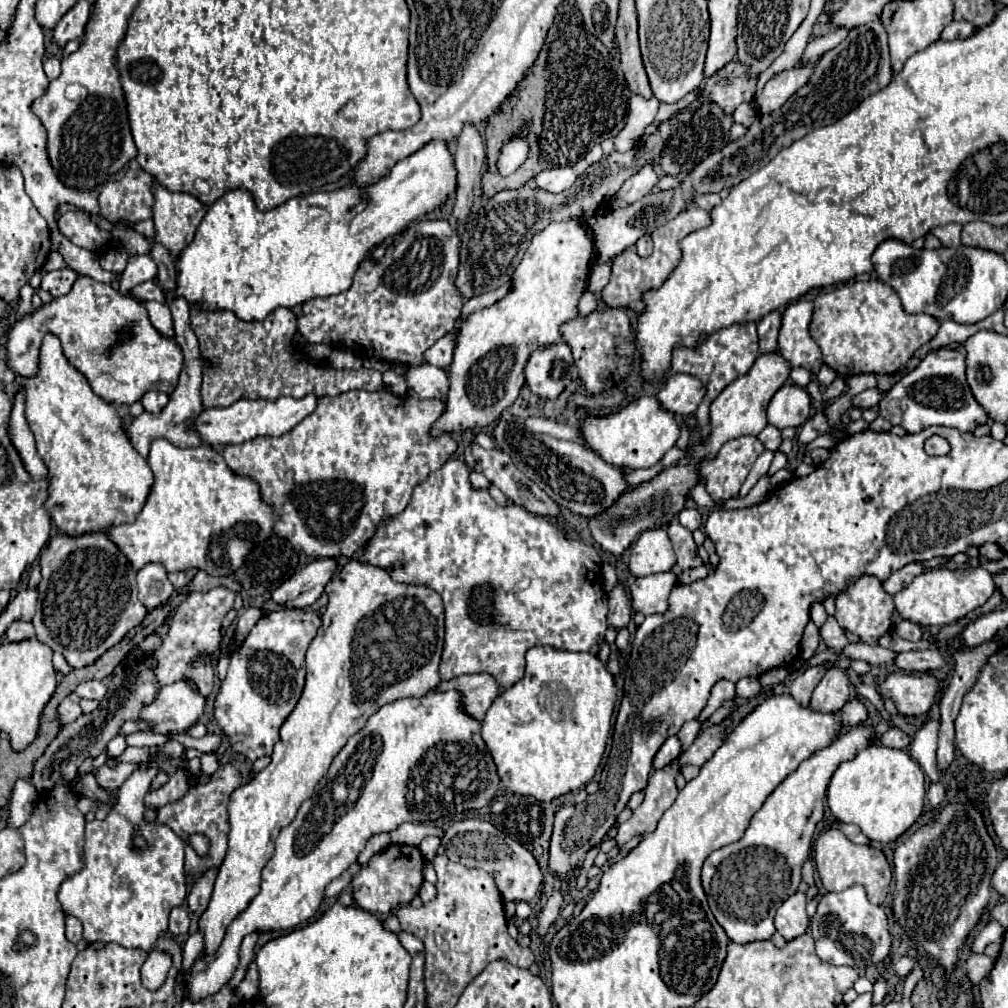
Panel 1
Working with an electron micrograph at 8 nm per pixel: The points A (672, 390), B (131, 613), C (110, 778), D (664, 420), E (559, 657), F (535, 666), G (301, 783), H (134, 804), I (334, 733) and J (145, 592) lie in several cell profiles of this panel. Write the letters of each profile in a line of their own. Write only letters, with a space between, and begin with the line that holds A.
A
B
C
D
E F
G I
H
J

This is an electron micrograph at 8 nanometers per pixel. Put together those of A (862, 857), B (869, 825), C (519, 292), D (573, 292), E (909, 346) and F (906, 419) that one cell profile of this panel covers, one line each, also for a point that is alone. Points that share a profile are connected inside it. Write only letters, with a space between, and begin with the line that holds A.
A
B
C D
E
F

